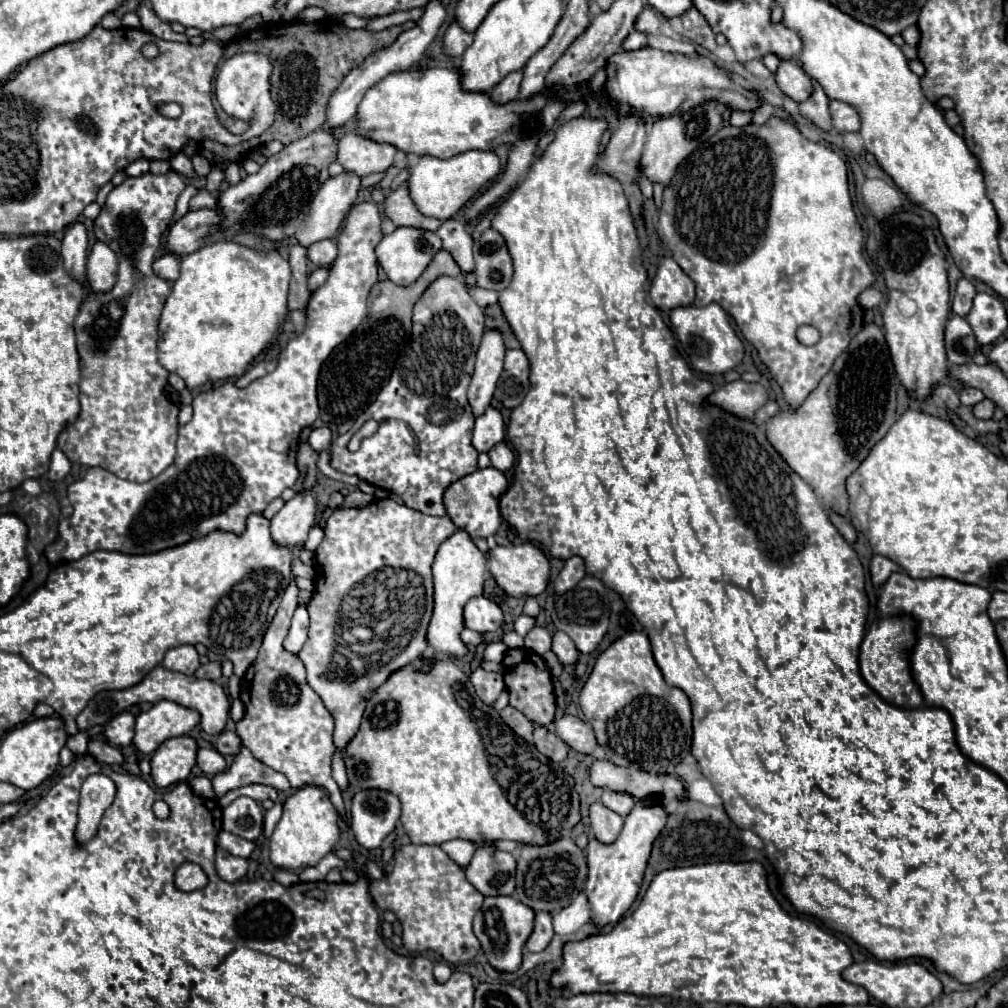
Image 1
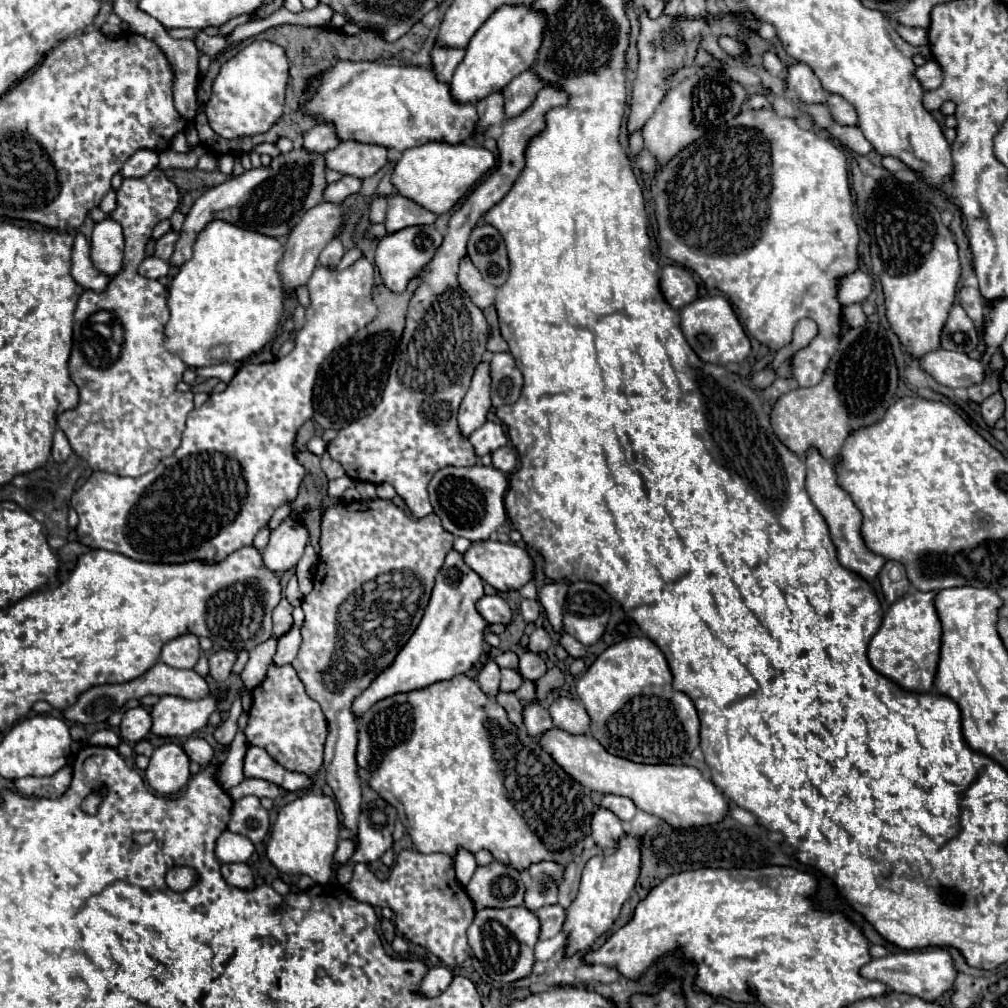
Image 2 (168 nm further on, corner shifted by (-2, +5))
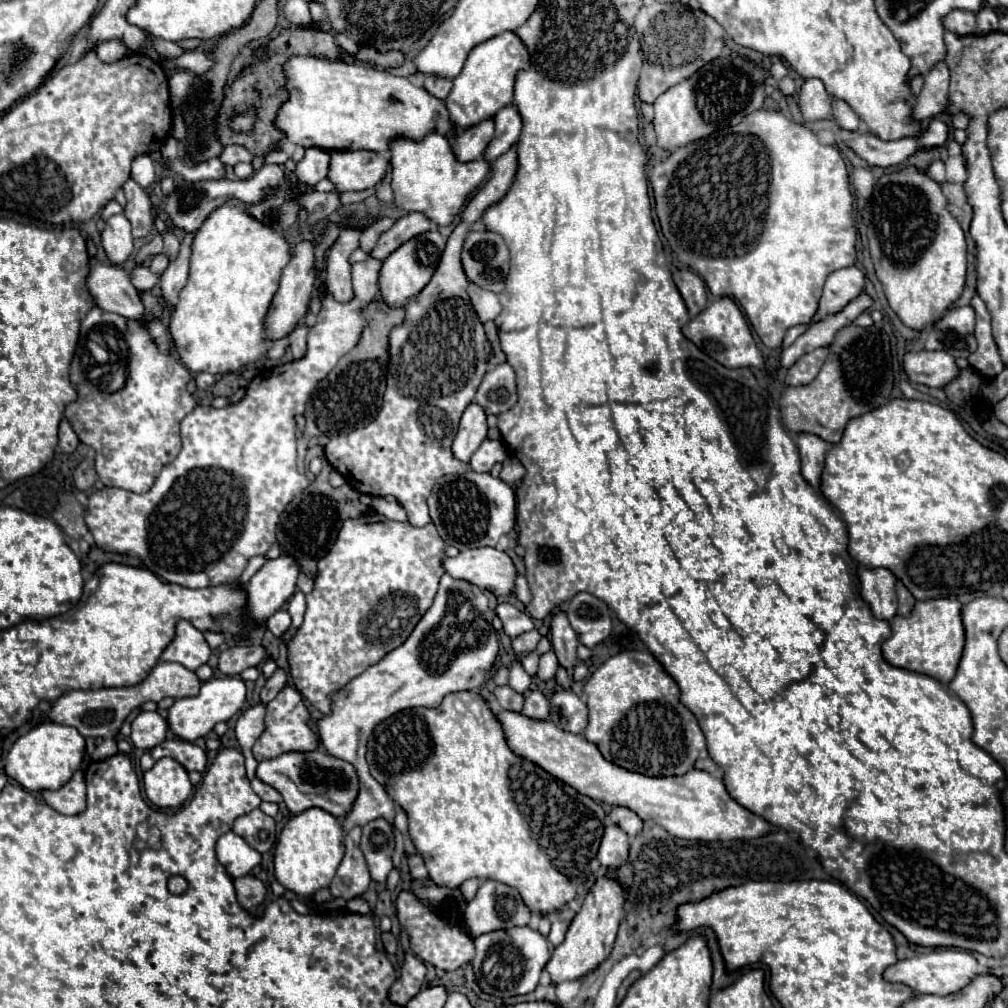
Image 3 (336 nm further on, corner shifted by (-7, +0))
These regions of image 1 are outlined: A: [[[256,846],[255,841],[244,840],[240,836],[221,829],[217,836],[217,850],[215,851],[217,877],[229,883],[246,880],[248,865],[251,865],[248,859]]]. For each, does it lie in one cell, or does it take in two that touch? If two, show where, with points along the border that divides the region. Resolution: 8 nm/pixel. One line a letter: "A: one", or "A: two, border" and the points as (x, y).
A: two, border (217, 847), (222, 847), (233, 855), (247, 860)

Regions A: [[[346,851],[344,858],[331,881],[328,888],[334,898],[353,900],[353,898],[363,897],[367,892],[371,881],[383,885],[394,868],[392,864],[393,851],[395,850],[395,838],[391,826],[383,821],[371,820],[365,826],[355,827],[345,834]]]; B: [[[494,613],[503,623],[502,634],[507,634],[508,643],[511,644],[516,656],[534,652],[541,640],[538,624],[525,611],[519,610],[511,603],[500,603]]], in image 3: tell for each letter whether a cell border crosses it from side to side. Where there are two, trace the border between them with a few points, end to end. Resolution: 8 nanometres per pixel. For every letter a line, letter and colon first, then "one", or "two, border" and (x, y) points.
A: two, border (362, 827), (358, 849), (363, 856), (363, 861), (366, 864), (371, 880)
B: two, border (536, 627), (522, 633), (508, 640)

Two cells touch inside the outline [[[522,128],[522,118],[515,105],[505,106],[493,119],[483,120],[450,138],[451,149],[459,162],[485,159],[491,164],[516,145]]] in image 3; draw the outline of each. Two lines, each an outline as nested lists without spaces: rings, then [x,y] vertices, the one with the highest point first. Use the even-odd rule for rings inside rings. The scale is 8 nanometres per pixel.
[[[515,105],[505,106],[499,110],[493,117],[493,123],[495,132],[482,156],[482,159],[490,164],[516,145],[523,128],[522,118],[515,109]]]
[[[493,119],[483,120],[480,124],[471,126],[450,138],[451,149],[459,162],[473,162],[482,159],[483,153],[493,138],[495,132]]]

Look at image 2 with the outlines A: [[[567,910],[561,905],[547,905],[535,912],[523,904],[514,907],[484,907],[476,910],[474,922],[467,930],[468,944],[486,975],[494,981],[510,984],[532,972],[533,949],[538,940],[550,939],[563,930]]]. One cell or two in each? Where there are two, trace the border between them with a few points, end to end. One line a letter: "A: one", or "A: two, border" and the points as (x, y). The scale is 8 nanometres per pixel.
A: two, border (535, 912), (534, 914), (539, 923), (539, 939)

